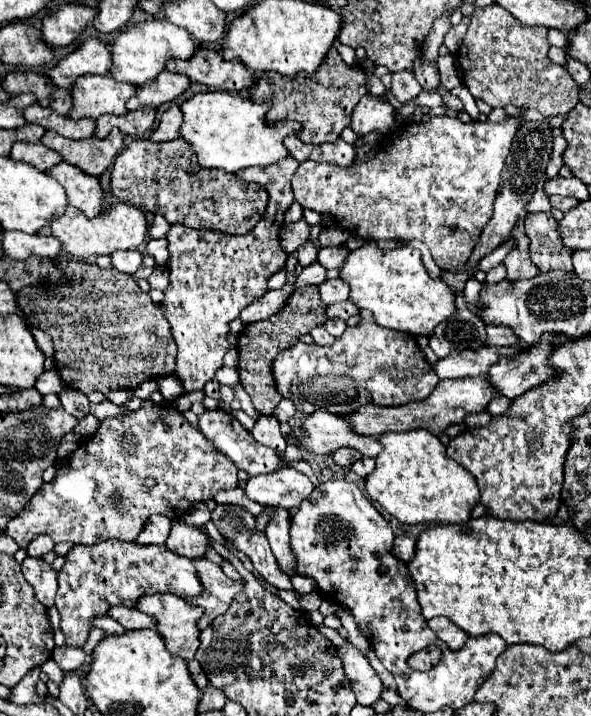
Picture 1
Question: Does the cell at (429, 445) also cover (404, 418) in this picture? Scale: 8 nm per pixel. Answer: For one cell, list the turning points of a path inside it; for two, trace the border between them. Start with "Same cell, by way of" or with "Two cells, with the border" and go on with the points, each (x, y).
Two cells, with the border (379, 437), (382, 434), (385, 434), (386, 432), (409, 432), (412, 430), (419, 429), (424, 429), (425, 431), (431, 432), (434, 436), (439, 437)

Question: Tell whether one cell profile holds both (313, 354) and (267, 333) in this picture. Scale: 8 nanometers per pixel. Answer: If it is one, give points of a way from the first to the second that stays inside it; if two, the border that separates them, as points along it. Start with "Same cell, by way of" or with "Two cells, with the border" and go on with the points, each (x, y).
Two cells, with the border (283, 398), (280, 391), (277, 391), (273, 375), (273, 361), (280, 352), (288, 350), (288, 348), (299, 342)

